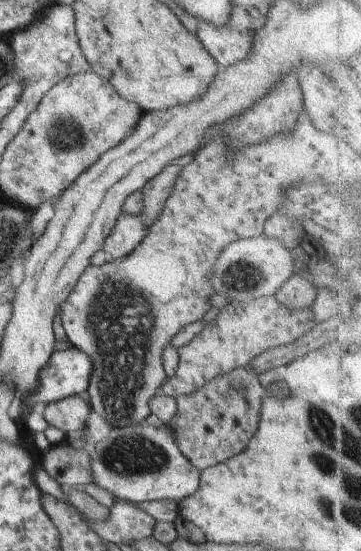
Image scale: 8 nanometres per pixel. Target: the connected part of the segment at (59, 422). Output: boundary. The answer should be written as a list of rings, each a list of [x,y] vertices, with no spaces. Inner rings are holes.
[[[69,396],[40,409],[48,425],[67,433],[85,430],[91,407],[80,396]]]

